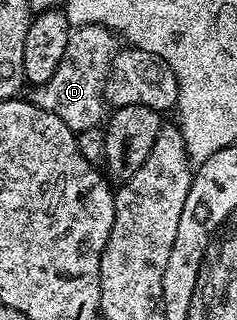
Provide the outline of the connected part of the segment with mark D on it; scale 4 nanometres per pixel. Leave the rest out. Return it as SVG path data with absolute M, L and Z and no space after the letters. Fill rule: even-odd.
M79 26L70 33L67 40L67 52L63 52L63 60L59 68L55 68L55 76L47 80L41 86L34 86L27 94L28 101L34 102L39 108L59 116L67 128L74 132L89 130L92 126L101 126L107 118L107 103L103 93L103 83L106 74L109 72L109 65L113 63L119 51L119 38L114 31L107 29L105 26Z

